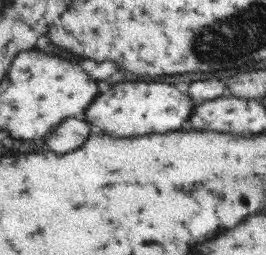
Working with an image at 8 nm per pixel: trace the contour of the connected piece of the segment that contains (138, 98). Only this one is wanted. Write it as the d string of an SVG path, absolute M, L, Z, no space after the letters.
M122 82L112 86L108 92L98 96L98 102L86 110L88 122L112 136L140 136L150 132L183 130L190 120L196 104L188 93L180 92L176 86L164 82Z

